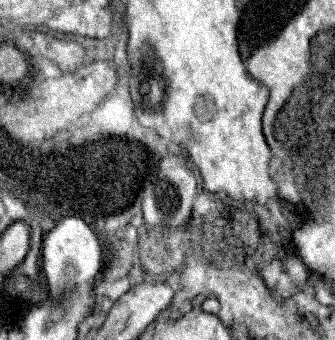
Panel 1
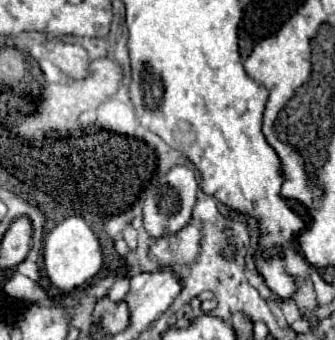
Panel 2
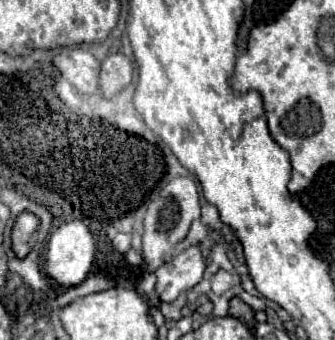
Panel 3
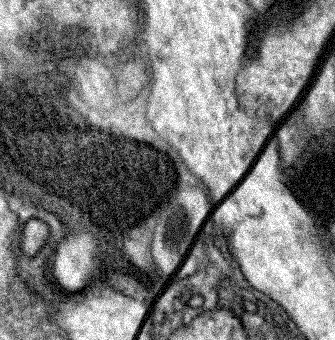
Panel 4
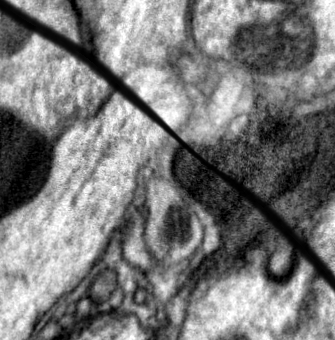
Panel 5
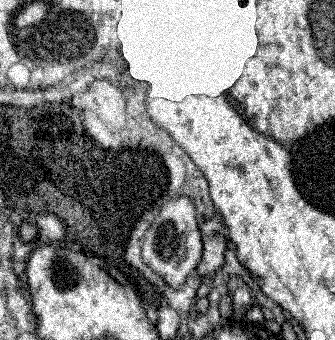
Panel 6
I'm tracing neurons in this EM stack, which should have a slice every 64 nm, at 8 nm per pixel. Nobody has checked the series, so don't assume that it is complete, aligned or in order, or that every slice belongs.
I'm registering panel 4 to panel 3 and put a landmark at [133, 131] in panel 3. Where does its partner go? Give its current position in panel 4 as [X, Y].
[144, 140]

